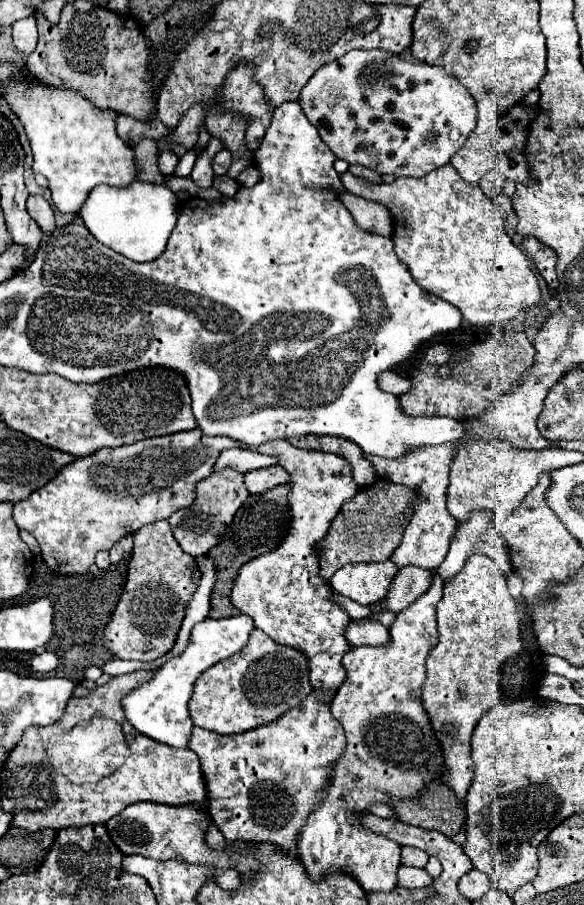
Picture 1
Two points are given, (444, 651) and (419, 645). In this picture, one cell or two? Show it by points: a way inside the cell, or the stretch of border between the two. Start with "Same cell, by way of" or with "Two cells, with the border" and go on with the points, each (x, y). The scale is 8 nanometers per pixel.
Two cells, with the border (422, 702), (421, 694), (424, 681), (426, 680), (427, 656), (429, 656), (429, 652), (437, 646), (439, 641), (436, 607), (443, 595)

